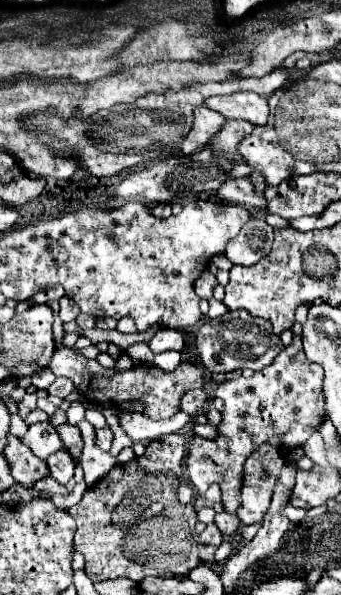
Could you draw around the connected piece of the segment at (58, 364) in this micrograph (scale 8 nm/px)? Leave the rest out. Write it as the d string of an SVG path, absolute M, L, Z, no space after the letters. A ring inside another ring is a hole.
M60 346L54 352L50 370L56 376L70 378L82 396L86 396L88 400L94 400L98 404L104 404L104 406L118 404L122 400L142 400L146 404L146 414L152 416L154 420L174 416L178 412L178 400L182 398L182 394L192 388L204 386L204 368L192 364L190 360L182 360L180 366L172 372L164 372L150 364L140 364L126 372L114 372L112 368L104 368L96 360L88 360L82 354L76 354L74 350L70 350L66 346ZM120 392L122 392L122 396L120 396Z

